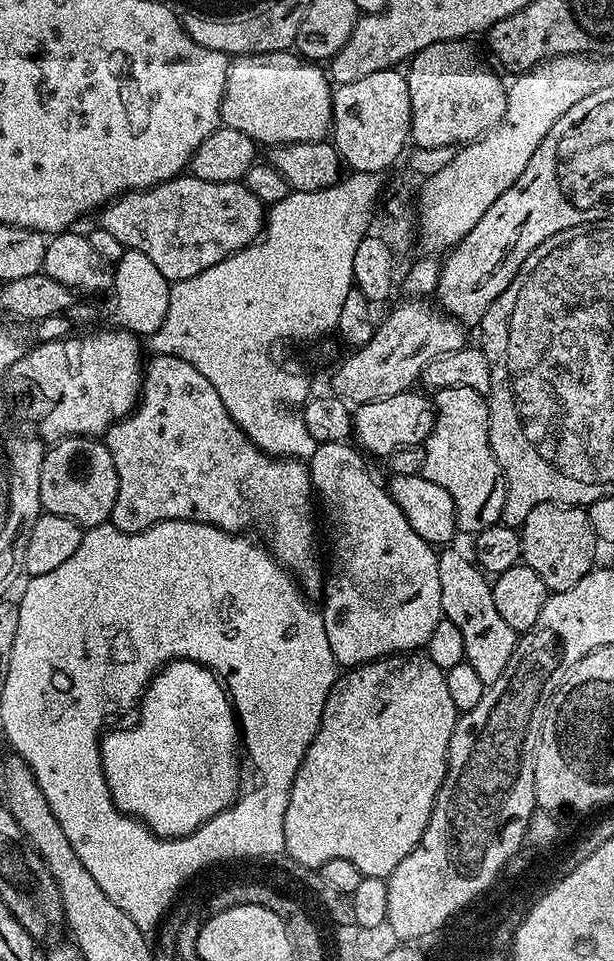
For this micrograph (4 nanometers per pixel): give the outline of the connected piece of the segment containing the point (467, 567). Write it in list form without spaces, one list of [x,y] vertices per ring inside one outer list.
[[[452,546],[445,547],[436,558],[438,586],[442,586],[443,619],[458,626],[462,634],[462,643],[466,645],[465,661],[474,666],[474,671],[487,686],[502,678],[502,670],[506,670],[506,662],[510,662],[516,649],[518,634],[494,607],[494,594],[489,577],[481,572],[469,557],[468,561],[462,553],[455,552],[454,549]]]

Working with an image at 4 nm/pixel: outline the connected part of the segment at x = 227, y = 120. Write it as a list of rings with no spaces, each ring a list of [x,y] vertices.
[[[292,50],[235,57],[228,65],[226,90],[220,107],[223,127],[242,130],[242,134],[246,134],[260,146],[279,146],[325,139],[332,127],[334,88],[330,83],[329,73],[325,69],[323,72],[320,68],[323,67],[319,63],[309,62]]]

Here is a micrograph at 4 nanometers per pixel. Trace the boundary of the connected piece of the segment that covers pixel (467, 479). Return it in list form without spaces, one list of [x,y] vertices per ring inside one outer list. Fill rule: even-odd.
[[[442,388],[435,393],[436,421],[428,439],[424,441],[424,470],[422,475],[430,482],[438,482],[454,498],[456,527],[461,533],[475,534],[501,523],[500,515],[506,502],[504,475],[492,453],[488,437],[488,402],[483,392],[472,388]]]

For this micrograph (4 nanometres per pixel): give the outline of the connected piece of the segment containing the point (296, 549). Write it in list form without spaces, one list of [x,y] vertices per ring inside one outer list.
[[[153,355],[151,359],[152,361],[149,364],[147,361],[144,368],[144,382],[140,389],[140,398],[132,415],[125,420],[117,420],[116,423],[111,424],[102,437],[104,445],[110,450],[110,458],[114,458],[114,470],[118,470],[118,498],[114,498],[114,510],[110,517],[112,525],[126,533],[141,532],[164,520],[193,520],[199,524],[209,524],[222,529],[223,532],[233,534],[247,533],[249,531],[247,528],[264,528],[265,534],[268,535],[268,540],[266,539],[268,551],[275,556],[283,568],[292,573],[305,593],[319,593],[326,579],[326,572],[323,567],[320,569],[320,560],[316,557],[316,524],[312,521],[312,504],[308,501],[310,498],[313,499],[314,489],[307,463],[300,458],[277,458],[263,452],[237,426],[234,418],[230,418],[226,406],[222,406],[222,398],[218,394],[218,390],[214,390],[214,386],[210,386],[210,382],[206,382],[206,378],[202,378],[202,374],[198,374],[198,370],[194,370],[194,366],[190,366],[190,362],[177,356]]]

